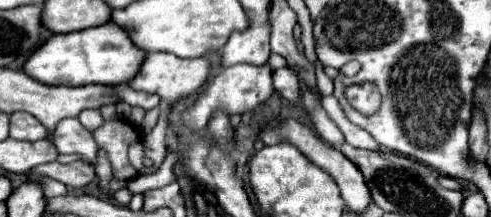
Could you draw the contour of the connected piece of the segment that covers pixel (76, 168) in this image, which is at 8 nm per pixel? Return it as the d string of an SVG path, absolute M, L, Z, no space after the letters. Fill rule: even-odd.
M77 160L77 162L71 162L71 164L49 162L49 164L33 168L31 172L27 172L27 176L33 174L33 172L41 174L41 176L47 176L47 178L53 178L53 180L59 180L65 186L71 186L71 188L83 188L95 178L93 166L83 162L83 160Z

